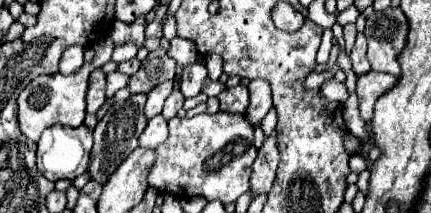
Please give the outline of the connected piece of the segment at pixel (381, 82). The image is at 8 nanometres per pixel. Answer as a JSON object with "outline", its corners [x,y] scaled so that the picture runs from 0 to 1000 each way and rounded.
{"outline":[[[852,338],[838,347],[828,376],[828,451],[833,451],[833,507],[838,507],[838,545],[847,573],[856,573],[865,554],[865,498],[870,479],[898,432],[907,423],[916,394],[926,385],[926,357],[907,357],[907,347],[879,347],[879,338]]]}

